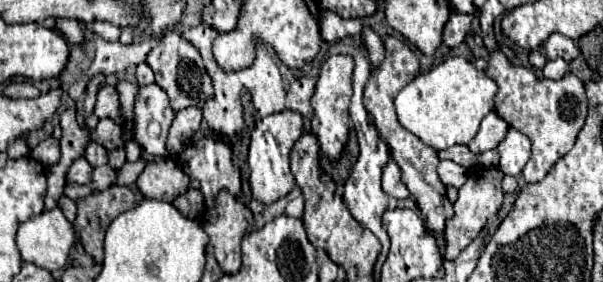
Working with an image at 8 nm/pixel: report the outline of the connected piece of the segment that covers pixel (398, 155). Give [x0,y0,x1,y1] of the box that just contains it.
[363,36,453,234]

